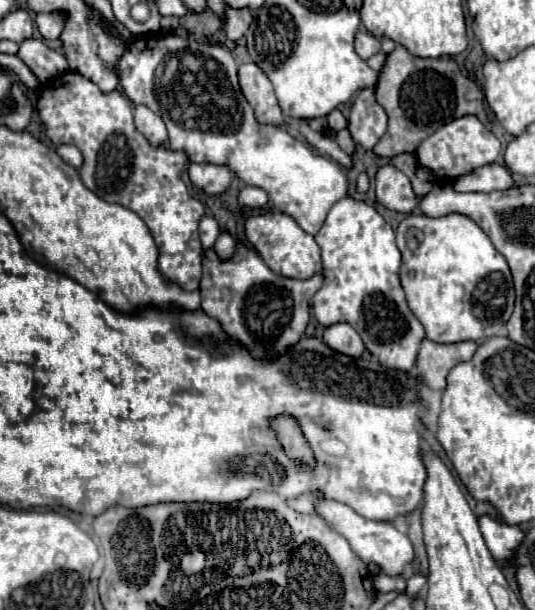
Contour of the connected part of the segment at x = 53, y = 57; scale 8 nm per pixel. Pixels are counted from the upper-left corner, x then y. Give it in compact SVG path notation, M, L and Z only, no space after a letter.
M25 40L19 46L17 56L29 66L29 70L35 74L35 78L45 84L57 76L61 76L65 70L69 70L67 66L67 58L51 48L47 48L41 40Z

